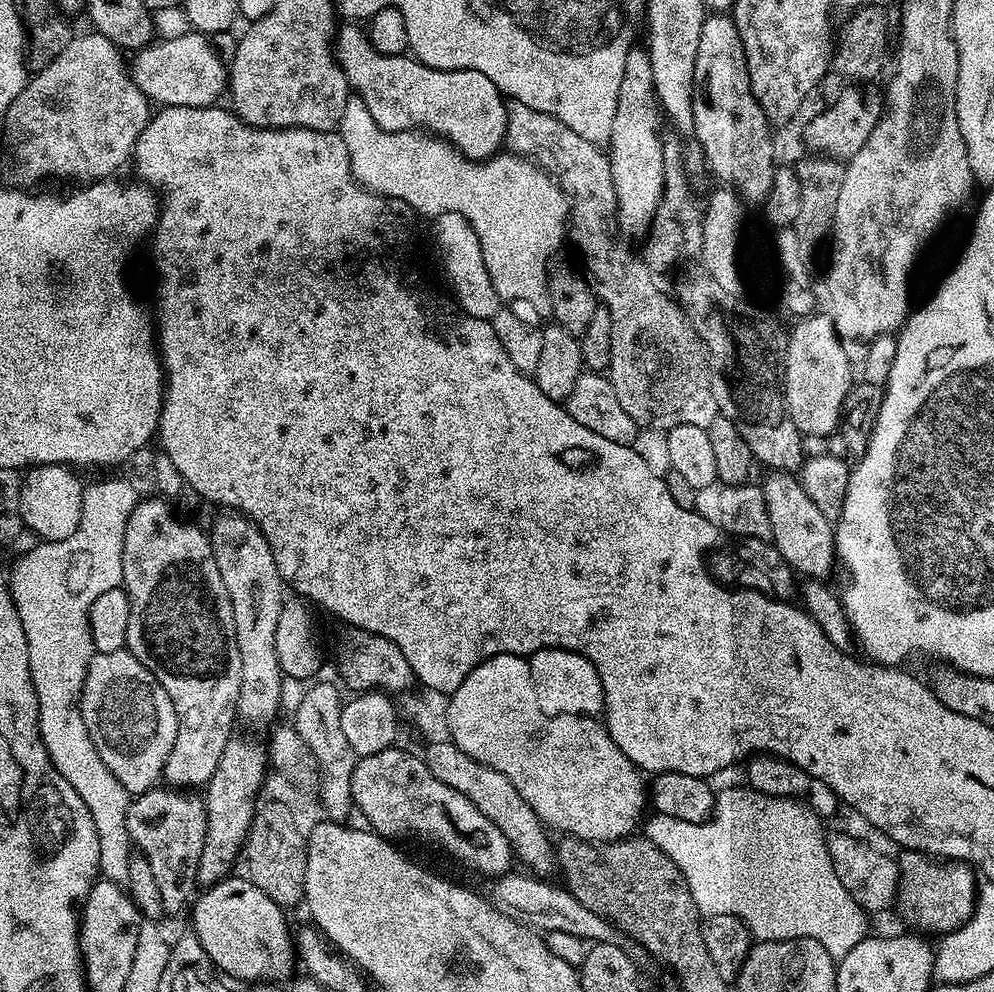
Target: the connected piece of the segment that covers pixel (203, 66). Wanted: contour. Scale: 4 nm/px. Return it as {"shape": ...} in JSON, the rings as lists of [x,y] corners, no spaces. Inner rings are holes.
{"shape":[[[187,30],[187,31],[188,32],[182,33],[181,36],[172,36],[169,38],[169,40],[162,41],[161,44],[159,44],[159,42],[153,42],[149,44],[147,48],[139,49],[139,51],[135,53],[136,61],[134,62],[131,61],[130,75],[131,75],[132,81],[138,87],[140,87],[140,89],[142,90],[142,94],[146,94],[148,96],[149,101],[151,101],[153,105],[156,105],[156,106],[194,106],[195,108],[210,108],[210,107],[213,107],[213,105],[215,105],[217,101],[219,101],[216,99],[219,98],[220,91],[222,90],[225,91],[225,88],[228,82],[228,68],[226,67],[225,61],[224,61],[224,64],[222,61],[220,61],[219,54],[221,55],[221,53],[217,51],[217,49],[214,47],[214,44],[213,44],[214,49],[212,49],[212,44],[210,41],[208,41],[211,39],[209,39],[209,37],[205,35],[205,33],[198,32],[195,30]]]}

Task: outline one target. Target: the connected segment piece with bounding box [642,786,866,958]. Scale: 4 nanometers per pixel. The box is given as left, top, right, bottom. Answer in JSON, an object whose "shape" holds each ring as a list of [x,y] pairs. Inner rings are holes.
{"shape":[[[741,786],[716,792],[716,808],[708,820],[695,824],[682,822],[682,818],[652,814],[647,817],[642,832],[658,850],[668,855],[678,870],[682,870],[701,917],[738,918],[747,926],[749,937],[757,941],[810,938],[822,942],[833,958],[839,958],[865,939],[866,913],[854,898],[850,898],[846,886],[838,878],[828,853],[826,831],[820,824],[823,824],[821,817],[807,803],[789,800],[787,796],[767,796]]]}

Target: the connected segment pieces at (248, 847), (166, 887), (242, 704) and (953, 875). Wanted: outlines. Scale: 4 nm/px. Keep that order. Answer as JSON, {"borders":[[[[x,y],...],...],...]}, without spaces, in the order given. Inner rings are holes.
{"borders":[[[[268,800],[259,805],[256,809],[256,816],[252,819],[252,825],[248,831],[248,839],[245,840],[242,849],[242,864],[245,864],[246,875],[249,880],[258,886],[274,902],[278,902],[280,907],[291,910],[296,903],[304,900],[304,883],[306,882],[306,858],[308,857],[308,838],[305,829],[300,829],[300,824],[296,821],[296,816],[280,800]]],[[[157,786],[149,792],[139,793],[129,803],[126,814],[126,826],[133,845],[139,855],[150,862],[150,871],[154,874],[158,891],[162,897],[165,913],[180,912],[193,903],[198,892],[196,879],[198,878],[198,862],[202,862],[202,846],[206,846],[206,822],[208,814],[204,805],[203,795],[192,790],[181,790],[171,786]]],[[[224,510],[210,527],[214,562],[222,574],[230,606],[234,610],[234,634],[238,638],[238,654],[242,654],[242,686],[238,694],[238,716],[252,724],[271,725],[276,711],[281,711],[282,682],[277,641],[278,620],[286,601],[286,585],[278,574],[274,554],[254,521],[242,512]]],[[[903,851],[898,858],[900,890],[898,909],[905,920],[917,931],[947,934],[956,931],[973,914],[978,895],[975,871],[963,861],[935,860],[922,852]],[[976,879],[976,880],[975,880]]]]}

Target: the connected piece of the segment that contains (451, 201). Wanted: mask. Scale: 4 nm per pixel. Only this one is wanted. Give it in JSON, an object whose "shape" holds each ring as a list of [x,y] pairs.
{"shape":[[[355,94],[348,97],[346,114],[342,114],[342,125],[344,127],[339,129],[339,134],[342,142],[346,142],[346,150],[350,154],[352,174],[365,188],[378,192],[381,196],[391,196],[393,200],[407,200],[413,213],[420,215],[421,212],[429,218],[447,212],[460,214],[462,218],[466,218],[478,236],[490,281],[501,301],[529,304],[537,310],[551,309],[548,266],[557,255],[556,247],[566,240],[566,221],[570,216],[570,209],[559,184],[543,168],[515,154],[497,154],[483,162],[470,160],[447,140],[441,140],[439,136],[424,130],[387,132],[374,122],[374,118],[370,118],[364,100]]]}

